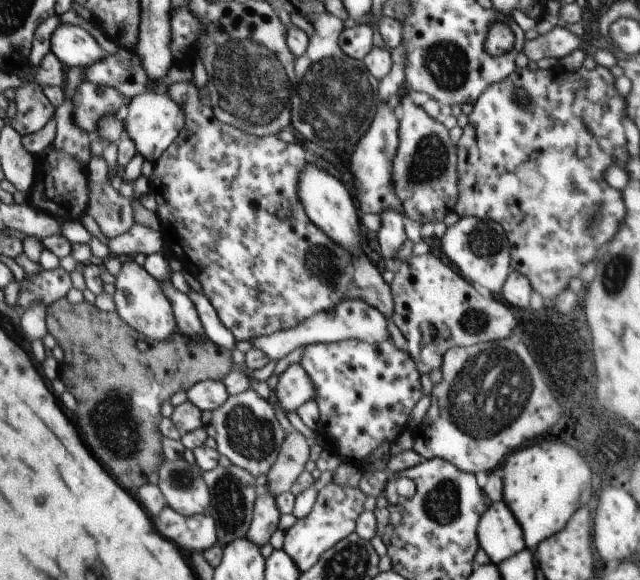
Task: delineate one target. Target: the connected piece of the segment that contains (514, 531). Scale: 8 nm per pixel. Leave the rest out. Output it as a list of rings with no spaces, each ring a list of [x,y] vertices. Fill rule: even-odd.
[[[502,500],[492,502],[481,514],[477,540],[490,562],[495,564],[526,548],[522,530]]]

